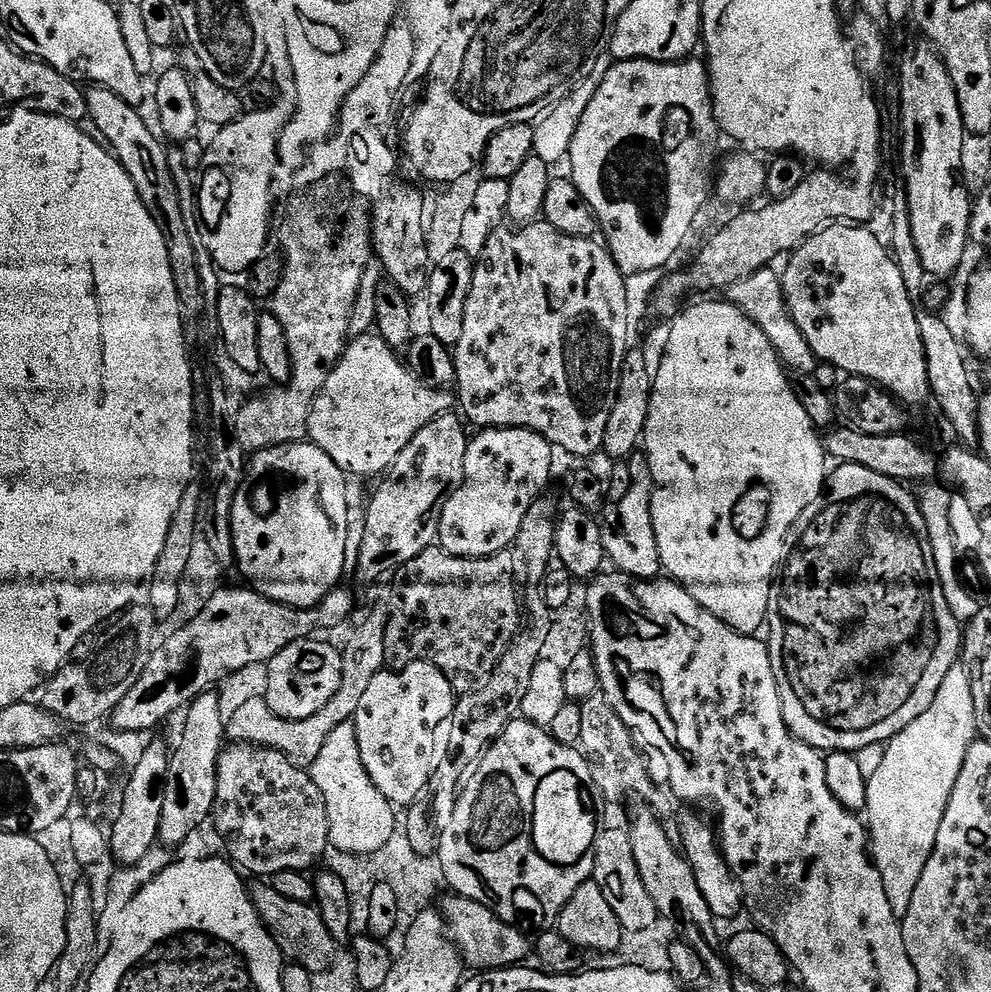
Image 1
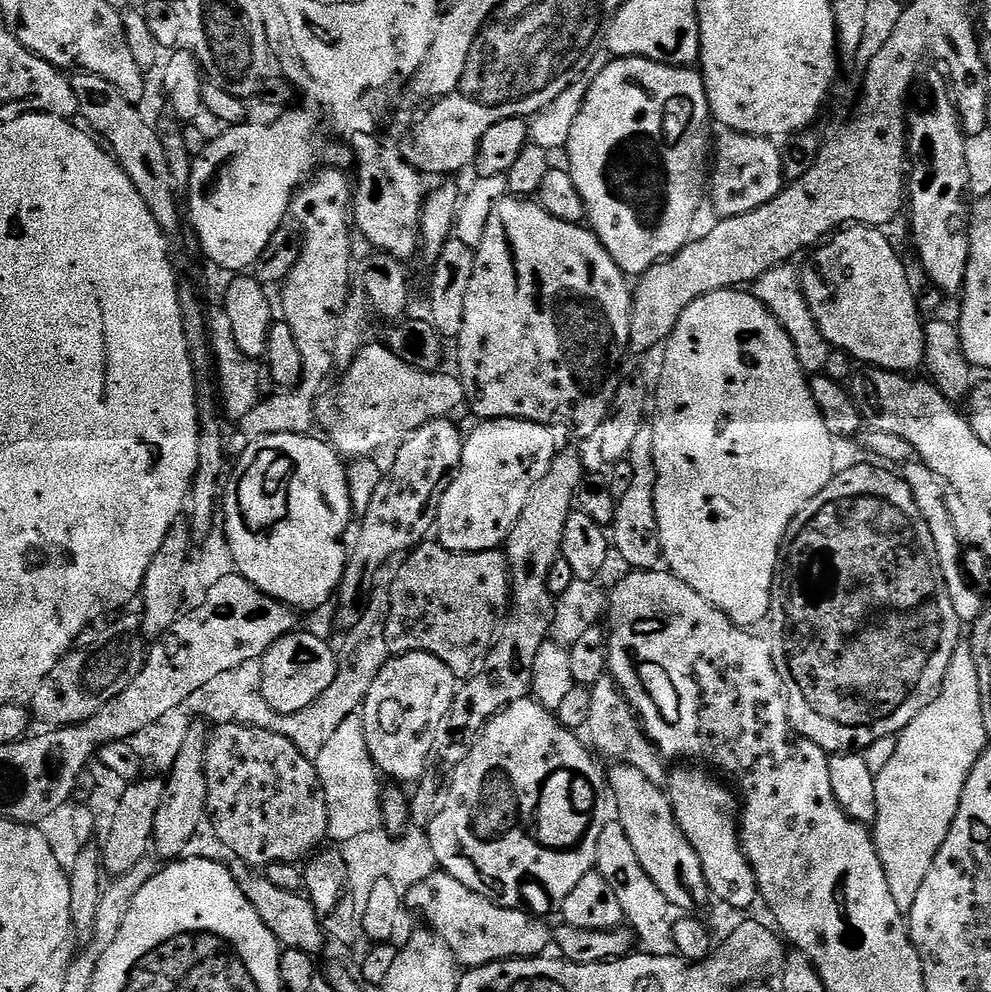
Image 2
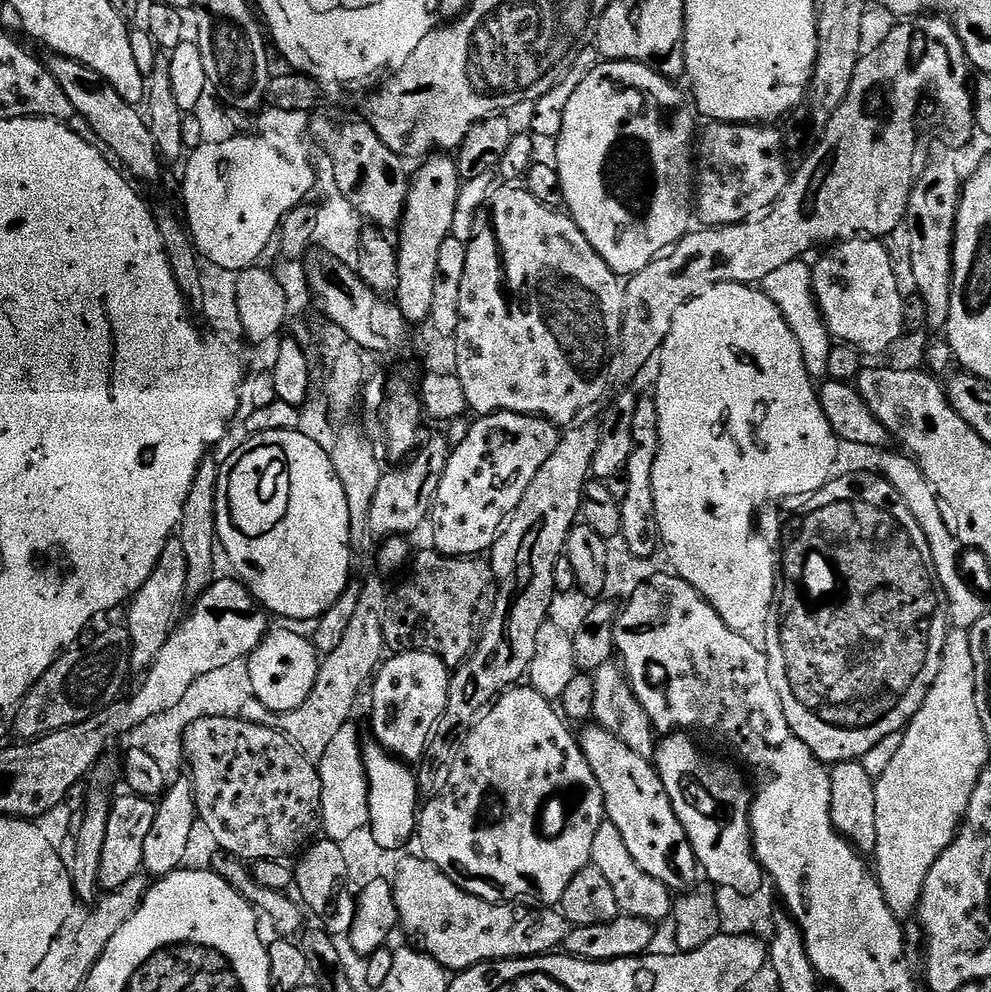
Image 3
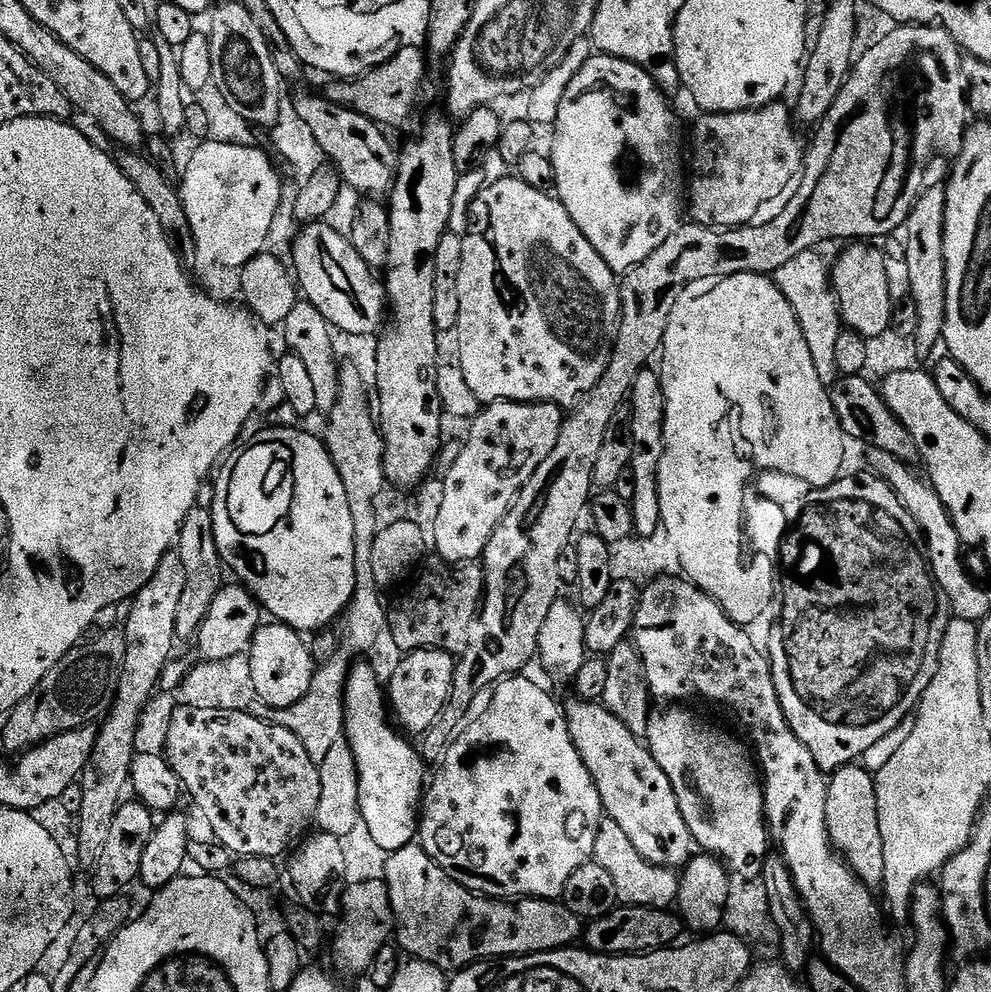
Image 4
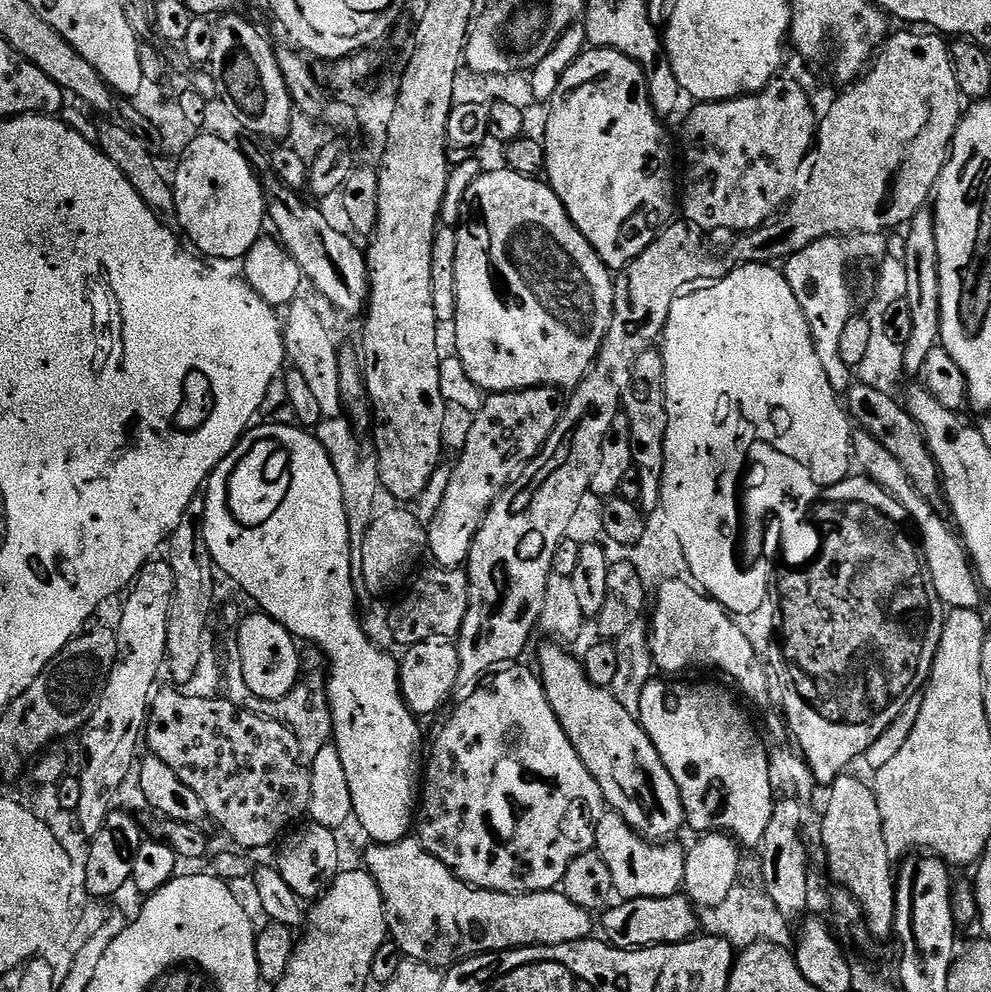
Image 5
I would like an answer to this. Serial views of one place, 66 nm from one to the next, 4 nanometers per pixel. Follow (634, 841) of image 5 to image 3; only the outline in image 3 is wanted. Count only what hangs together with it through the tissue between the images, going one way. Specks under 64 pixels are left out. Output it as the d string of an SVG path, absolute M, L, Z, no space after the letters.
M605 822L600 825L598 834L594 838L591 863L600 868L602 874L606 874L606 880L610 882L610 886L614 886L614 894L620 903L621 913L653 922L666 918L668 920L673 915L674 896L668 885L646 874L646 870L638 866L638 862L624 841L624 835L617 830L615 824Z

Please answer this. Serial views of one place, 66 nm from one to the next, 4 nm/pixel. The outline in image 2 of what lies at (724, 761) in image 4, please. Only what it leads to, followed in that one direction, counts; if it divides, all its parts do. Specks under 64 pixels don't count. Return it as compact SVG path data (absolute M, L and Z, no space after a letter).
M682 766L678 772L673 771L670 776L670 799L672 812L676 815L676 821L684 831L684 836L694 846L694 850L700 855L700 865L704 871L704 883L707 891L712 891L717 896L717 901L724 905L728 900L733 904L746 904L753 907L748 900L757 903L758 877L752 864L740 843L740 822L738 819L738 796L731 792L724 784L715 780L711 771L700 766Z

